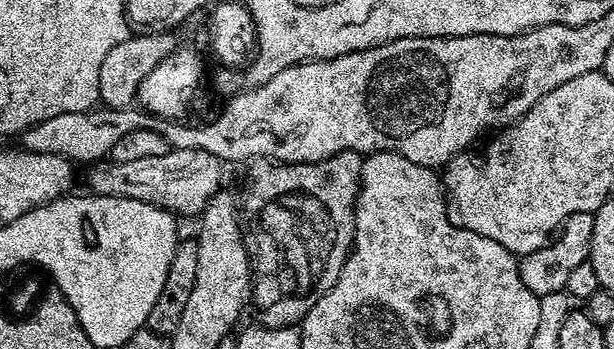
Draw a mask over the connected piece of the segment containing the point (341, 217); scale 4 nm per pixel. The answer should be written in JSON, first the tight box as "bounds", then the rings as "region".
{"bounds":[239,150,362,330],"region":[[[344,150],[330,158],[324,158],[318,162],[278,162],[276,164],[257,164],[257,167],[249,174],[249,183],[245,186],[245,202],[240,203],[239,217],[241,220],[241,233],[245,240],[245,247],[249,250],[251,263],[251,302],[257,305],[256,321],[268,330],[278,330],[284,326],[296,327],[319,304],[319,296],[326,294],[339,280],[339,272],[343,264],[348,260],[353,248],[353,233],[355,232],[355,212],[357,211],[357,194],[361,190],[362,155],[354,150]]]}

